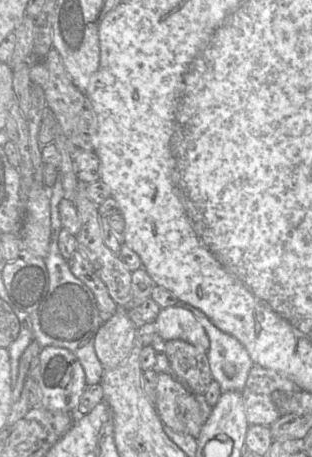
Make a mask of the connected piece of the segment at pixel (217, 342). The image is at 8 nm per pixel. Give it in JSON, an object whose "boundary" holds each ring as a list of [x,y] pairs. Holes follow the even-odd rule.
{"boundary":[[[184,301],[175,307],[189,310],[199,321],[209,338],[207,350],[209,365],[214,381],[221,387],[222,393],[228,391],[242,392],[247,377],[254,363],[243,344],[230,334],[218,329],[204,312]],[[224,363],[231,363],[236,368],[236,374],[228,378],[222,369]]]}

